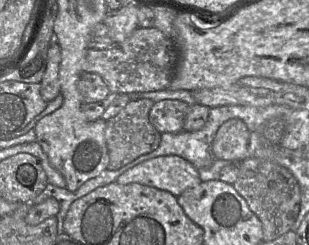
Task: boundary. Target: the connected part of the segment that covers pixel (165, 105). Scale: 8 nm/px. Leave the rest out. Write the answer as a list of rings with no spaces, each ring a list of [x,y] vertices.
[[[163,99],[155,102],[149,113],[151,124],[162,133],[183,131],[184,120],[190,105],[176,99]]]

